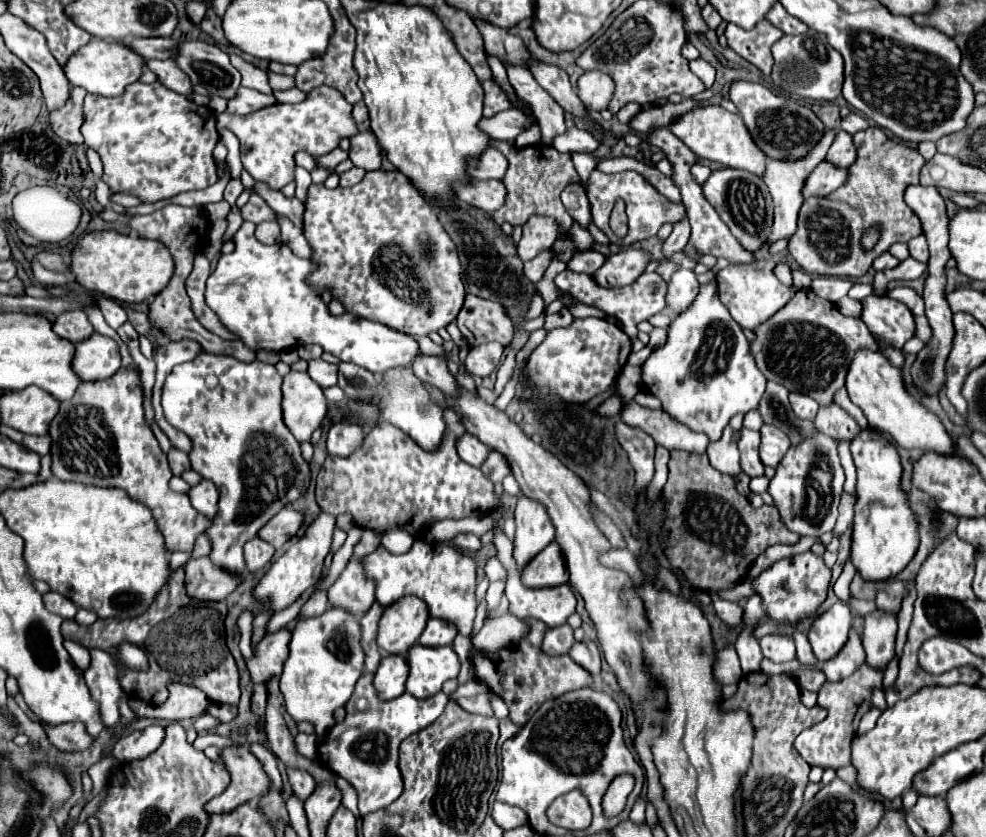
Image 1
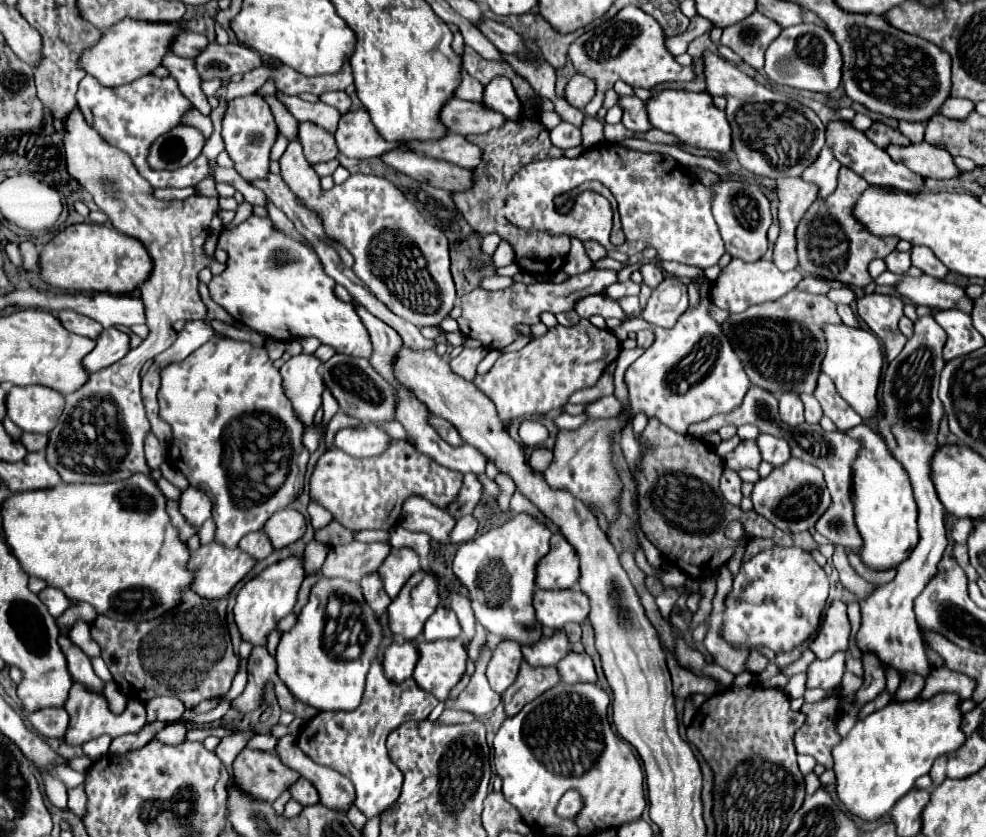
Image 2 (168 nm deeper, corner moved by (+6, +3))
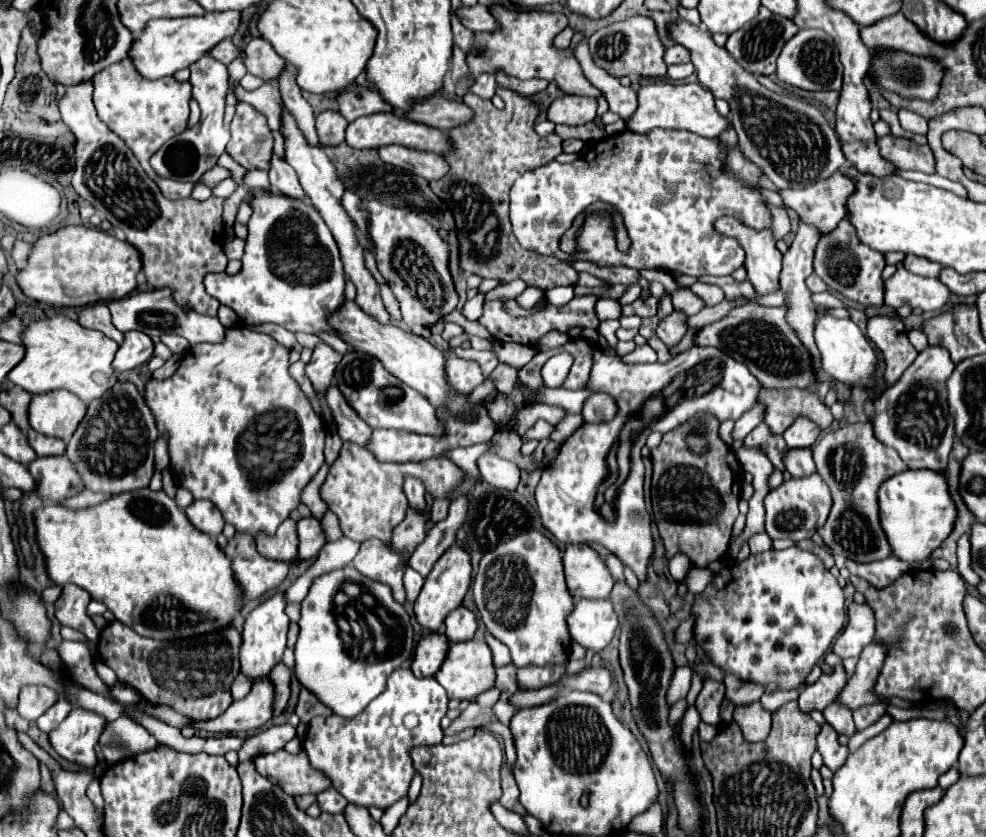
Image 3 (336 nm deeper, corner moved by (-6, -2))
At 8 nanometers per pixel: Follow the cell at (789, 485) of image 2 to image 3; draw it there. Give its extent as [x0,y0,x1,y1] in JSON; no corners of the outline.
[764,474,832,542]

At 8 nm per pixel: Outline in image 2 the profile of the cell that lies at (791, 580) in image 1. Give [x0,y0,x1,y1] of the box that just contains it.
[724,547,828,651]

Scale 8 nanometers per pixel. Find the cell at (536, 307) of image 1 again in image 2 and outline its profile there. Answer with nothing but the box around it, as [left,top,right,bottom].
[458,269,618,349]

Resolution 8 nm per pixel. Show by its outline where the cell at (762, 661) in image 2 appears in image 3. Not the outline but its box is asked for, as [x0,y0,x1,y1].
[724,676,764,706]

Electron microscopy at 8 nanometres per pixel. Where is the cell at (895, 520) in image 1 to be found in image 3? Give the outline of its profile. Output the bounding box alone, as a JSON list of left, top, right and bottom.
[880,470,956,564]

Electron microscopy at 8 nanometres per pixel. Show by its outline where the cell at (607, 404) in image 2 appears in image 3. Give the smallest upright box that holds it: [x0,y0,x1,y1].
[582,394,616,422]

